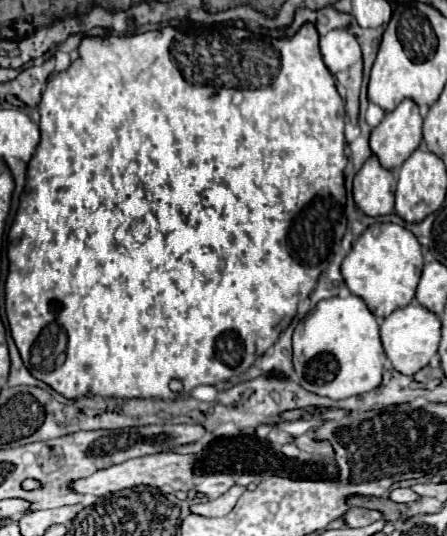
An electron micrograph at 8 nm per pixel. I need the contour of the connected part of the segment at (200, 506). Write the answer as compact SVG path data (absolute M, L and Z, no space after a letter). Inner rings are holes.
M231 486L225 494L221 494L215 500L207 500L207 502L197 502L191 506L193 514L203 514L203 516L225 516L227 512L231 512L231 508L235 506L237 498L245 492L245 486Z

